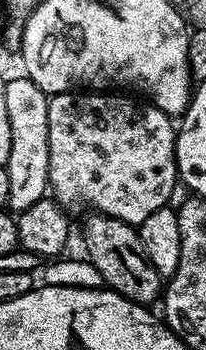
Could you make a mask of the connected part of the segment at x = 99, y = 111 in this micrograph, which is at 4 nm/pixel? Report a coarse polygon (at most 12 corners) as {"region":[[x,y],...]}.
{"region":[[119,91],[49,100],[49,189],[139,226],[179,181],[172,118]]}

